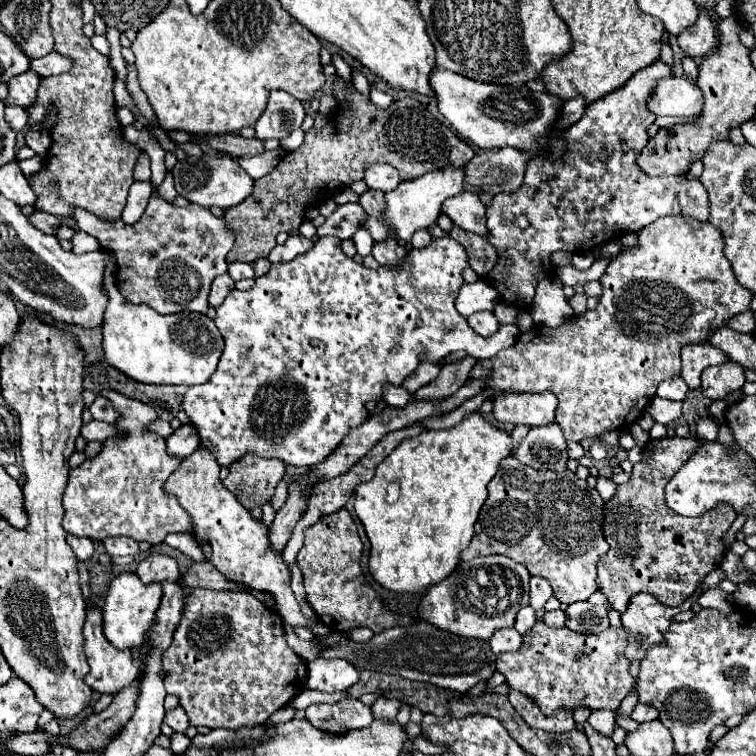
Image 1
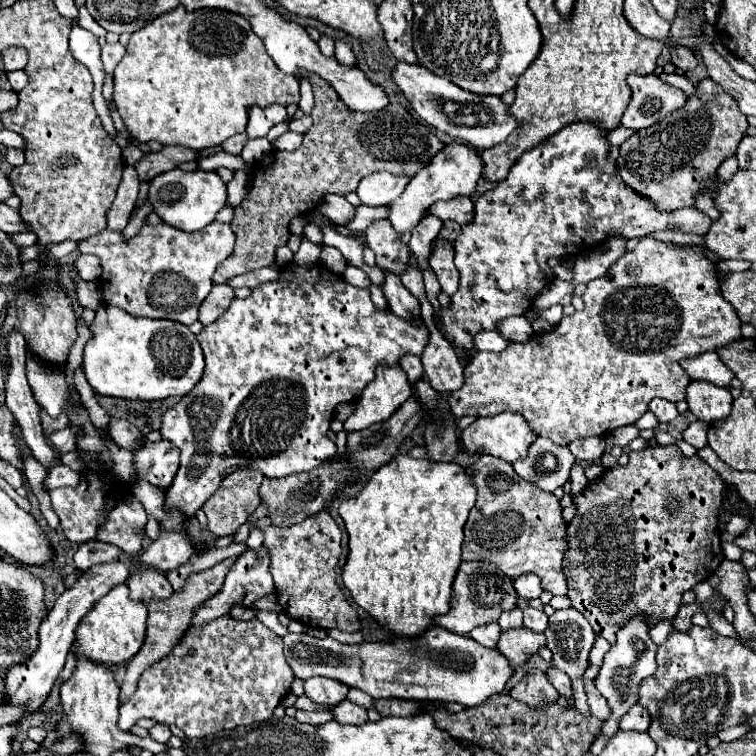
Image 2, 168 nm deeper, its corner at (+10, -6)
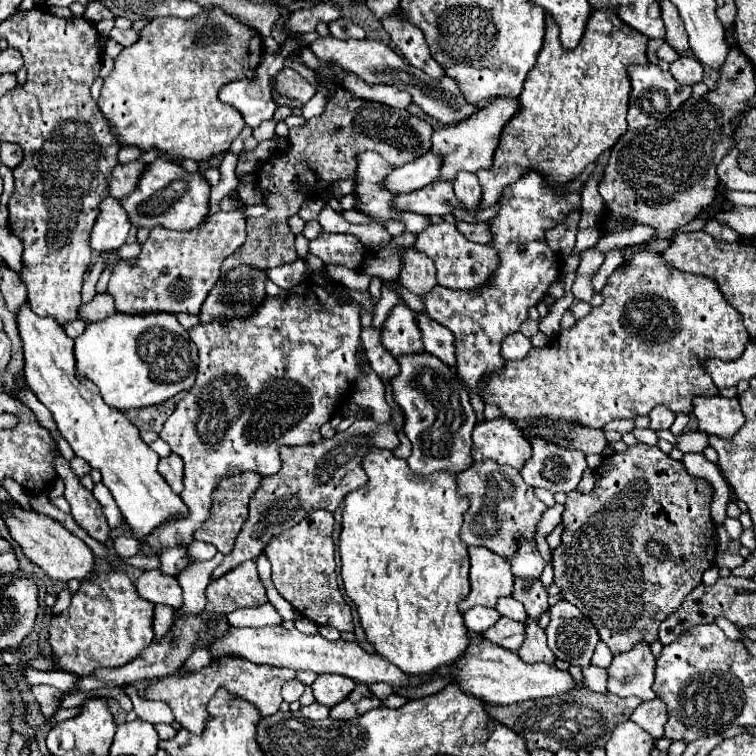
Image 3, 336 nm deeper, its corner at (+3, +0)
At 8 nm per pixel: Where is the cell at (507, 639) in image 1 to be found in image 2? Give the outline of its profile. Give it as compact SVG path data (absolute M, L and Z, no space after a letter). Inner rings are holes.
M491 623L491 625L485 625L485 627L475 627L471 633L469 633L477 643L489 647L489 649L495 649L497 647L497 641L501 637L501 627L497 623Z

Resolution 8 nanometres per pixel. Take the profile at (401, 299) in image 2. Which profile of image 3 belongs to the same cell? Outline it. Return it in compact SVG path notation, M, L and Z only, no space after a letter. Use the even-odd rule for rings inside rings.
M418 315L418 325L422 329L424 351L444 361L448 367L456 367L456 345L454 335L446 327L438 325L434 319L426 315Z

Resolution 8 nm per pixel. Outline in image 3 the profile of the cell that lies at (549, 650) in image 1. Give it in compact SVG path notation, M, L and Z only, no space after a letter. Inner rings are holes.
M500 617L492 629L486 629L480 633L484 639L490 639L490 643L500 645L512 653L516 653L524 641L524 625L518 621L512 621L508 617Z

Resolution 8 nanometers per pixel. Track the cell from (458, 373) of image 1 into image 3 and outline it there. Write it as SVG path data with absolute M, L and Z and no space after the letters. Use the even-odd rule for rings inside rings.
M362 419L352 423L346 431L336 433L332 439L322 439L316 445L280 447L280 471L276 475L262 477L260 487L252 493L248 501L248 517L236 537L236 545L232 553L228 553L222 559L222 563L214 569L212 577L218 579L220 575L232 571L240 563L256 559L272 537L298 525L304 517L308 517L308 513L316 509L336 511L336 507L344 501L344 497L350 491L364 485L366 475L362 471L360 461L370 451L370 447L392 451L398 445L400 441L396 437L392 421L378 425L374 419Z

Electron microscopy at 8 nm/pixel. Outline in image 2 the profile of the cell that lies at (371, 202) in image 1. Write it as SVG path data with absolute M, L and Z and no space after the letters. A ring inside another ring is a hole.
M387 219L375 221L365 231L367 245L375 251L377 267L389 269L393 273L401 273L409 263L409 247L401 243L399 233L393 231Z

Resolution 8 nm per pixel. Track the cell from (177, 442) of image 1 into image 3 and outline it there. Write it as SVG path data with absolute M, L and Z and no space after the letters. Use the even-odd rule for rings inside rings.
M172 453L168 459L160 459L158 469L160 469L162 477L166 479L166 483L172 487L172 491L180 495L184 489L184 485L182 485L182 473L184 473L182 461Z

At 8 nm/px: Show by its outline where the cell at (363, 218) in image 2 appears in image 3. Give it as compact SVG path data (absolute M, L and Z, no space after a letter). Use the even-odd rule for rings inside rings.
M442 179L424 189L398 195L396 205L398 209L420 213L426 217L432 217L432 215L444 217L444 215L454 213L454 209L464 209L464 205L456 199L452 191L452 183L442 181Z

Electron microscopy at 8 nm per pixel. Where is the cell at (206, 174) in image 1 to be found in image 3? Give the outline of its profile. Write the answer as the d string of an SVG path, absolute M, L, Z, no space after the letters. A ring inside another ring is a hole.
M156 157L156 161L142 171L136 189L120 199L120 205L128 213L130 223L138 229L164 227L170 231L190 231L198 227L208 213L208 199L210 185L200 173L188 173L180 165L172 165L172 161Z

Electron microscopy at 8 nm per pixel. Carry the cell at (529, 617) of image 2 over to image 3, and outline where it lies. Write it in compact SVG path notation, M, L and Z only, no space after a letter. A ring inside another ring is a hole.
M514 579L514 591L512 597L520 601L530 617L540 617L544 611L548 611L548 593L540 579Z

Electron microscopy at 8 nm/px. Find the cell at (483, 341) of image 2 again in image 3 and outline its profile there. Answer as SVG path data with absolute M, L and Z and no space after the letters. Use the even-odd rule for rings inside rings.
M514 333L512 337L506 337L504 339L504 345L502 345L502 357L506 361L520 361L528 355L528 351L532 349L530 345L530 339L524 337L522 333Z

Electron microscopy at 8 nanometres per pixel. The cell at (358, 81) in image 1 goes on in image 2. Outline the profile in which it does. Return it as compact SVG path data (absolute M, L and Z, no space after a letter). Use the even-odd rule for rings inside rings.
M335 41L335 59L341 65L347 65L347 67L355 65L355 55L353 55L351 47L347 43L343 43L343 41Z

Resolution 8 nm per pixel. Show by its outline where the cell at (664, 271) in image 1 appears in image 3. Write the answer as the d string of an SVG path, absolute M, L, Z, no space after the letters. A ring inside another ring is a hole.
M636 253L636 257L626 263L626 269L614 271L602 289L604 303L600 307L594 307L590 315L580 319L572 329L562 331L552 345L530 349L524 361L506 361L504 373L492 377L492 381L484 385L482 401L500 407L512 421L564 417L578 421L580 425L590 425L592 429L602 429L612 419L648 415L656 405L664 405L672 413L690 415L694 409L692 399L696 395L714 397L718 389L704 371L704 361L738 359L750 341L748 331L740 321L740 313L724 301L724 295L712 281L708 281L708 277L692 277L692 273L664 269L656 257L660 257L660 253Z

